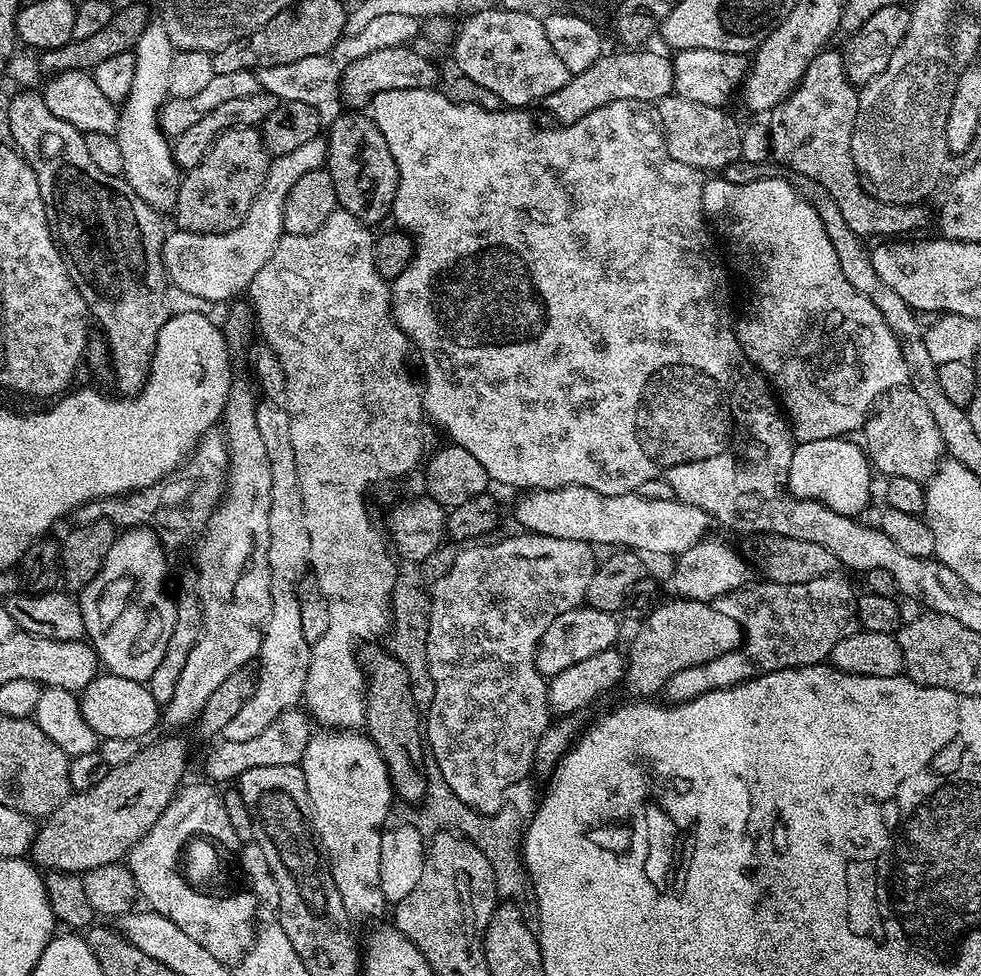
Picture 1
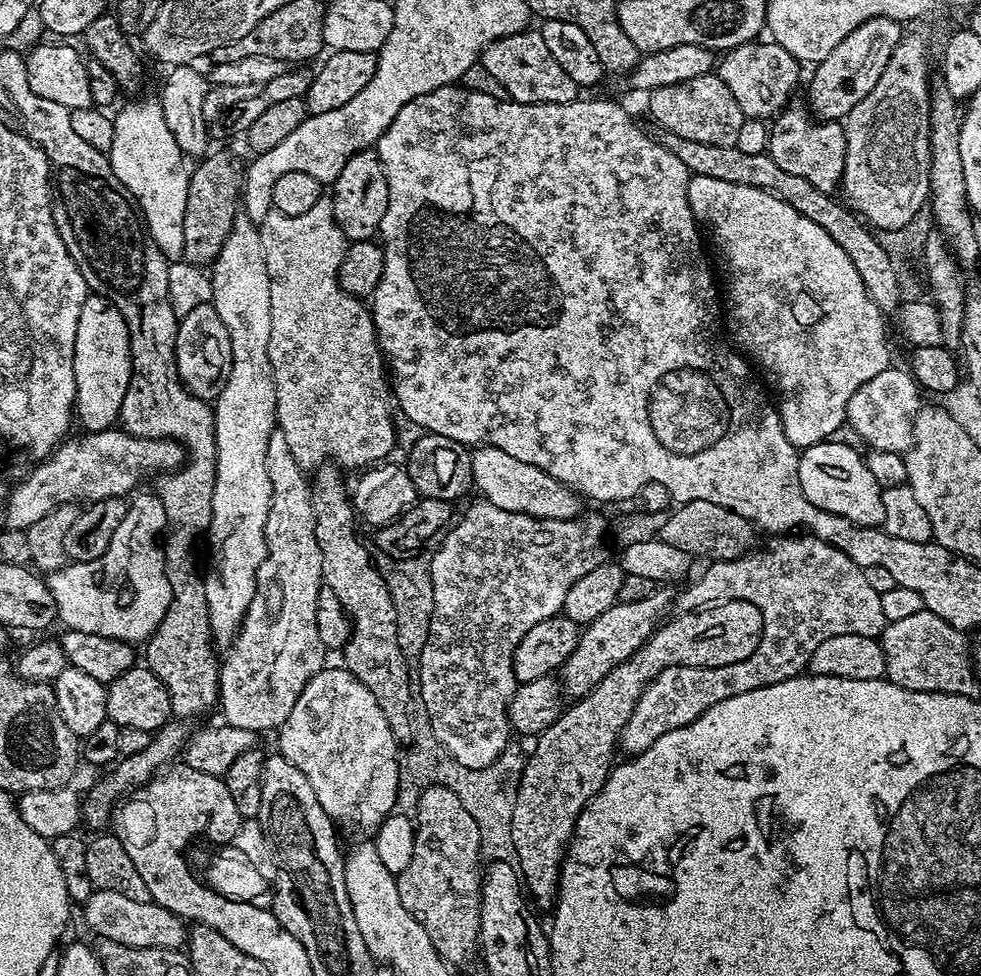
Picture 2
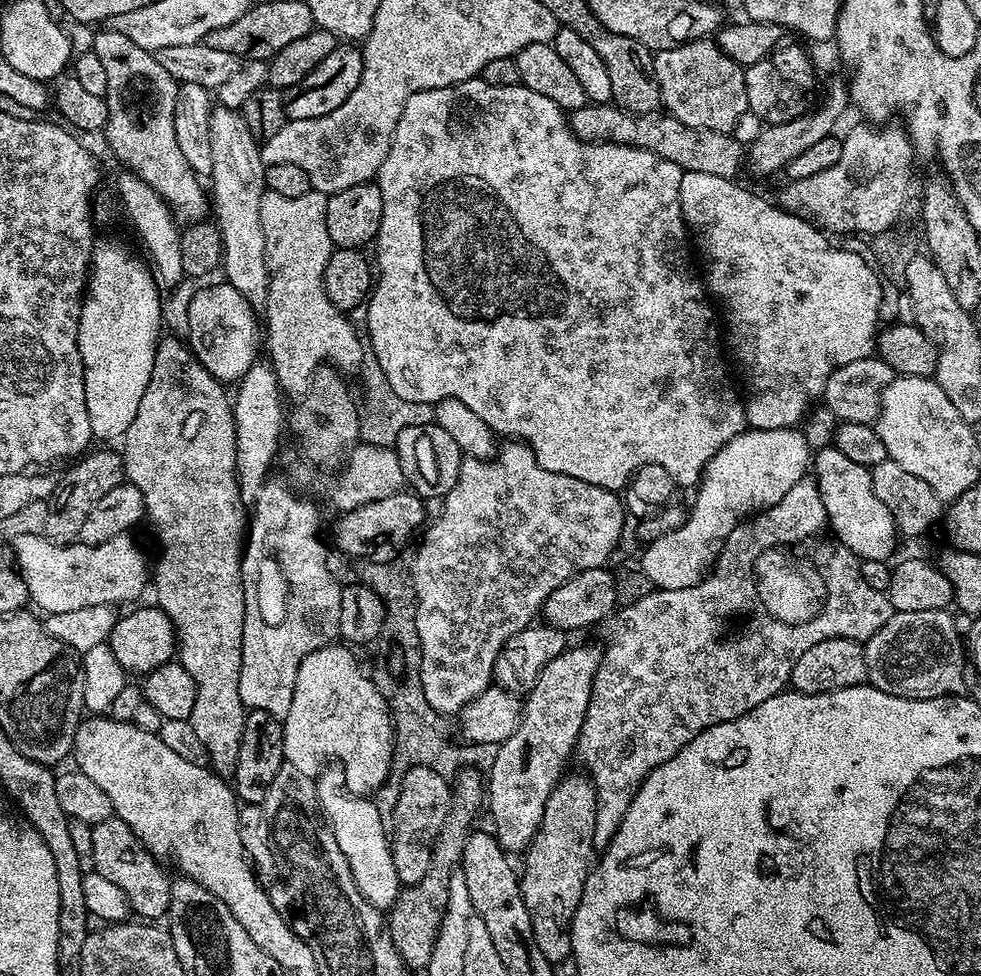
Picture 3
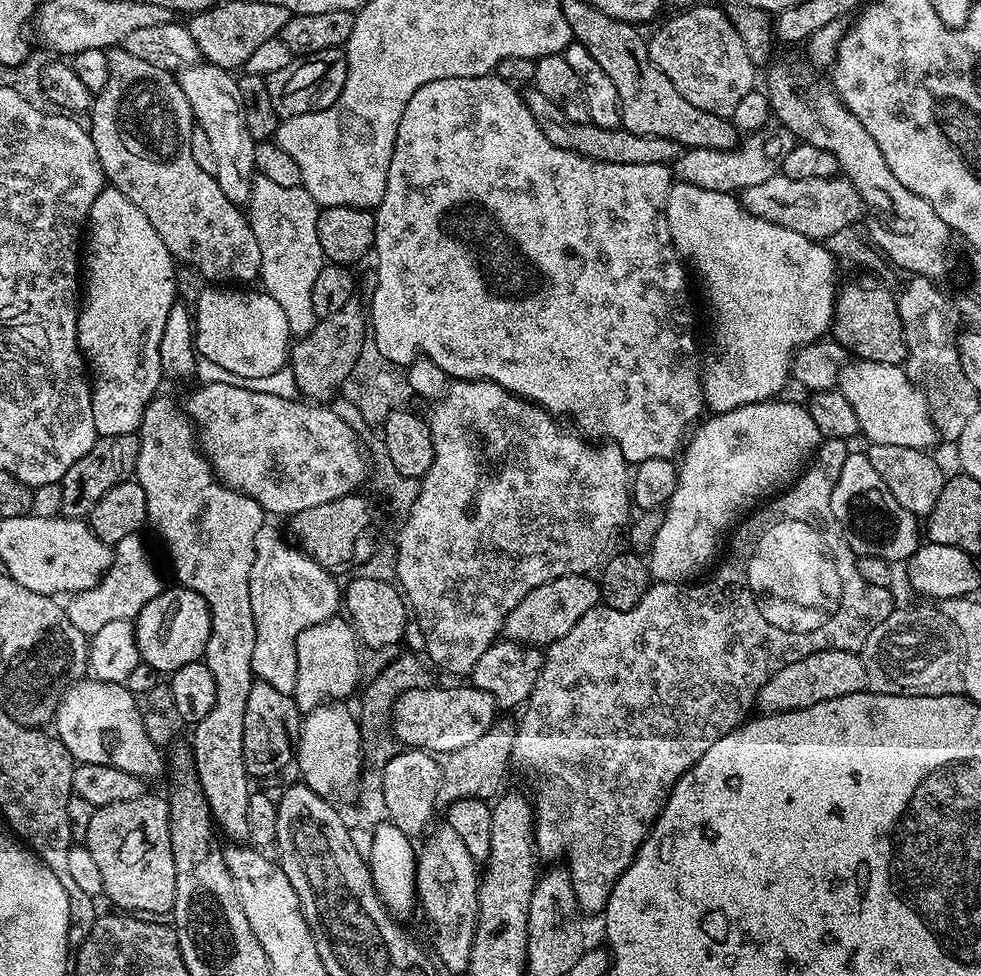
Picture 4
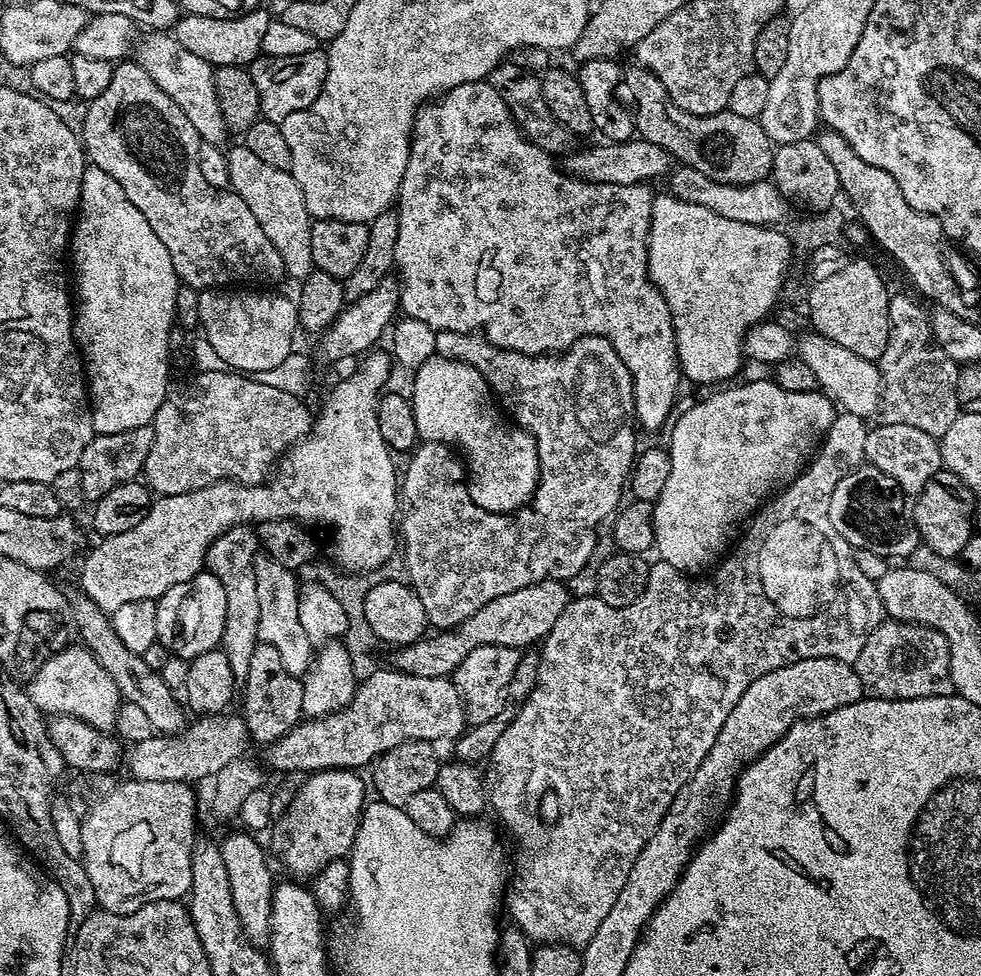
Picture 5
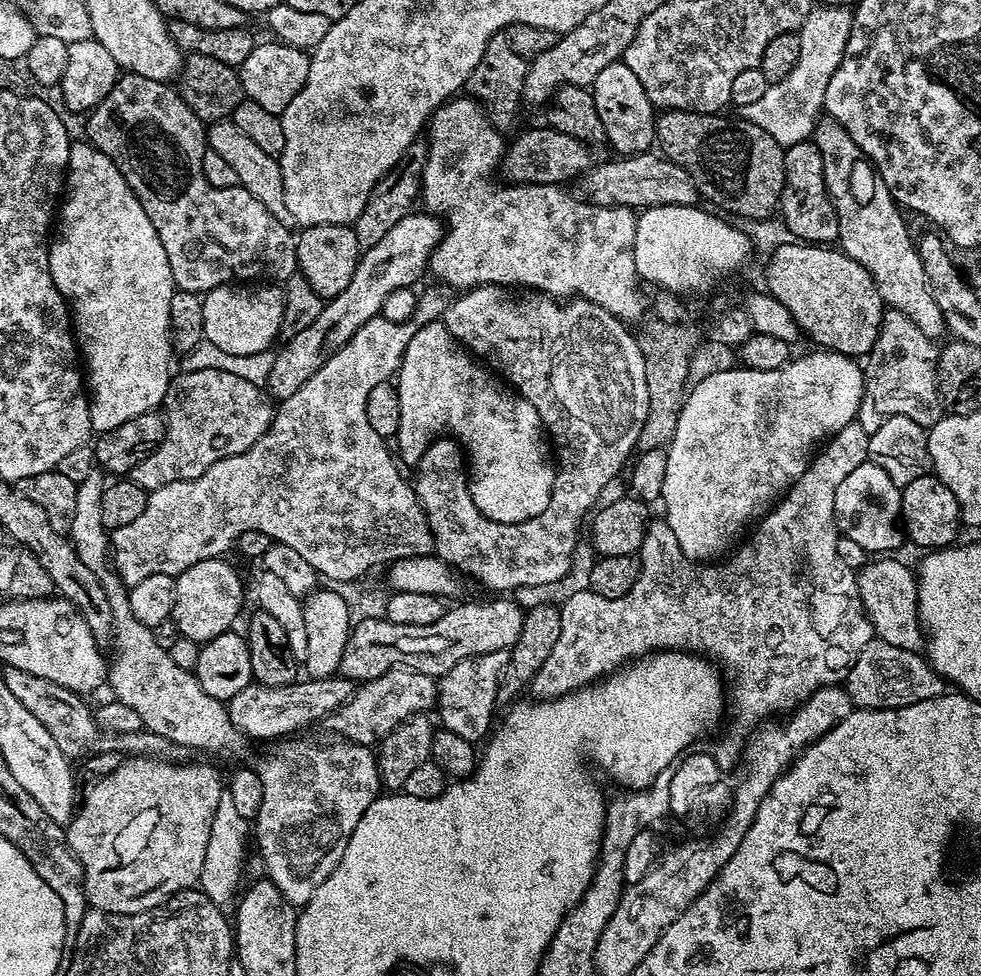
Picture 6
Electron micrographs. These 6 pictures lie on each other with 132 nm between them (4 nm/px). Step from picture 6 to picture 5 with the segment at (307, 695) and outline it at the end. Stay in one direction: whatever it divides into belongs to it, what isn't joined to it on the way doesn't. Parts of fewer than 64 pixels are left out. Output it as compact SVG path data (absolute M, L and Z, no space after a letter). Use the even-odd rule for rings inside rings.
M228 715L201 716L193 719L193 724L191 721L178 736L154 734L150 738L146 738L146 742L132 744L129 747L129 752L128 749L126 752L126 764L128 760L127 775L133 780L145 780L146 782L168 782L170 780L197 782L196 780L204 780L207 776L208 779L215 777L216 772L222 770L222 766L226 766L226 762L234 762L234 758L244 756L247 753L248 744L250 745L248 726L243 715Z

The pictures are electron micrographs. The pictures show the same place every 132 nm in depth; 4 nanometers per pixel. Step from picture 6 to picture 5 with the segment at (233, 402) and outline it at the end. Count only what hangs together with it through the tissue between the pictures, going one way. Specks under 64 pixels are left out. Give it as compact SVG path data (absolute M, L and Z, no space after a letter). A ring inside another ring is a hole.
M235 370L227 372L205 372L193 371L193 376L189 380L180 380L169 383L168 393L162 402L162 406L156 412L156 417L152 420L152 429L154 430L154 446L150 446L150 454L144 463L142 473L143 483L147 484L149 489L157 497L173 496L174 494L186 494L194 490L202 490L206 486L216 484L219 480L234 480L238 484L263 484L267 481L274 465L280 457L299 442L302 437L307 436L312 430L313 413L308 413L308 408L303 403L301 397L286 393L284 390L278 390L275 386L268 386L265 383L256 382L251 375L241 374Z

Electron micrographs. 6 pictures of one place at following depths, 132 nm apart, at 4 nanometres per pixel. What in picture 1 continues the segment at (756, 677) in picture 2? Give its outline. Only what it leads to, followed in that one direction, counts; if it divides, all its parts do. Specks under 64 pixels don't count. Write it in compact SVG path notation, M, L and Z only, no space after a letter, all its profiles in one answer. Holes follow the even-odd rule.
M833 574L801 584L752 582L730 594L719 596L714 602L716 607L726 609L728 615L740 623L740 647L705 664L678 670L678 674L671 676L667 682L667 699L672 702L693 700L707 692L743 684L745 680L753 680L762 674L825 663L842 638L858 631L858 592L852 589L850 581L842 577Z

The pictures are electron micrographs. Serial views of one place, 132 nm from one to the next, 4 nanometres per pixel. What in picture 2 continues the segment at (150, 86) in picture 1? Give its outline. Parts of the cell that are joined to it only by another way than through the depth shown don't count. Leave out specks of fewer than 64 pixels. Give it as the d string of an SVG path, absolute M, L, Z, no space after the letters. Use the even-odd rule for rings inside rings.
M159 99L142 100L128 104L120 113L115 113L114 142L106 153L118 182L126 186L140 209L154 246L162 250L168 261L179 261L184 255L186 234L182 230L182 218L186 218L186 194L188 193L189 165L184 151L174 142L174 134L162 118Z

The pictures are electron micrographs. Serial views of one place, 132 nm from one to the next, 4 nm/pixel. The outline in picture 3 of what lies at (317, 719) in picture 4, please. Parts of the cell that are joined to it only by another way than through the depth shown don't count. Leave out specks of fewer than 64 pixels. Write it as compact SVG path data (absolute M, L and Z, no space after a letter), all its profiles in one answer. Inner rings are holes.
M328 766L315 777L316 798L320 802L320 811L330 831L334 834L334 842L342 854L346 854L346 862L350 866L350 874L354 874L354 882L366 899L374 907L381 910L391 909L400 897L402 887L398 878L398 870L394 870L394 858L386 821L378 814L375 799L368 796L356 796L344 782L344 770L339 766Z

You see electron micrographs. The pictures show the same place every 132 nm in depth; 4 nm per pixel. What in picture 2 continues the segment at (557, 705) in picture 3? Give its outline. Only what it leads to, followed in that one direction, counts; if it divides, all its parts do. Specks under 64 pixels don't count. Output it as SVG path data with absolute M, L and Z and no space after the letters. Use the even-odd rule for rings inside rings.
M653 590L650 598L642 598L642 602L626 602L625 604L615 604L606 610L606 614L601 614L599 618L594 618L594 622L583 625L578 640L578 646L570 658L558 670L558 683L561 693L568 698L579 698L590 694L614 666L618 666L626 658L630 658L640 649L642 645L652 635L657 627L660 615L668 608L668 603L674 600L668 592Z

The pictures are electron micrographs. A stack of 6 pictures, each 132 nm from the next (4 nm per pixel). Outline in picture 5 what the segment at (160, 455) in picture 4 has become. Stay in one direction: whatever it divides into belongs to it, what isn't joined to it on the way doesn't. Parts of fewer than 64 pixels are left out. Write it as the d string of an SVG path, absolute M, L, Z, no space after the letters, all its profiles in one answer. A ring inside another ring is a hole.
M239 524L236 528L226 529L210 546L206 561L207 571L216 575L218 582L222 582L222 590L226 590L226 626L219 642L219 647L230 658L230 670L234 670L237 682L246 678L246 670L250 670L250 657L254 655L256 645L260 643L258 634L258 581L254 578L254 562L260 552L260 543L256 537L255 527ZM247 830L232 832L219 841L222 862L226 862L226 874L230 877L230 898L234 898L234 910L238 910L244 937L257 946L269 943L272 935L272 868L268 865L269 853L259 844L257 837Z

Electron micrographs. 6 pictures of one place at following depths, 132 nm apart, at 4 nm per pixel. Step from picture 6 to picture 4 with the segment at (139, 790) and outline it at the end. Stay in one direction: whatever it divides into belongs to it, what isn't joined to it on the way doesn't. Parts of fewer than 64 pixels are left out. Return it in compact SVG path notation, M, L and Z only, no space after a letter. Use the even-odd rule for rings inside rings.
M145 794L138 798L130 798L126 802L114 802L96 809L94 818L90 818L90 830L88 831L88 839L86 847L90 850L90 858L94 858L94 866L98 866L98 870L102 874L102 886L104 887L104 896L112 899L117 904L117 909L123 910L128 914L160 914L156 912L171 913L174 906L174 898L176 897L176 875L174 874L174 850L170 850L170 822L168 821L168 801L163 795L151 796Z

